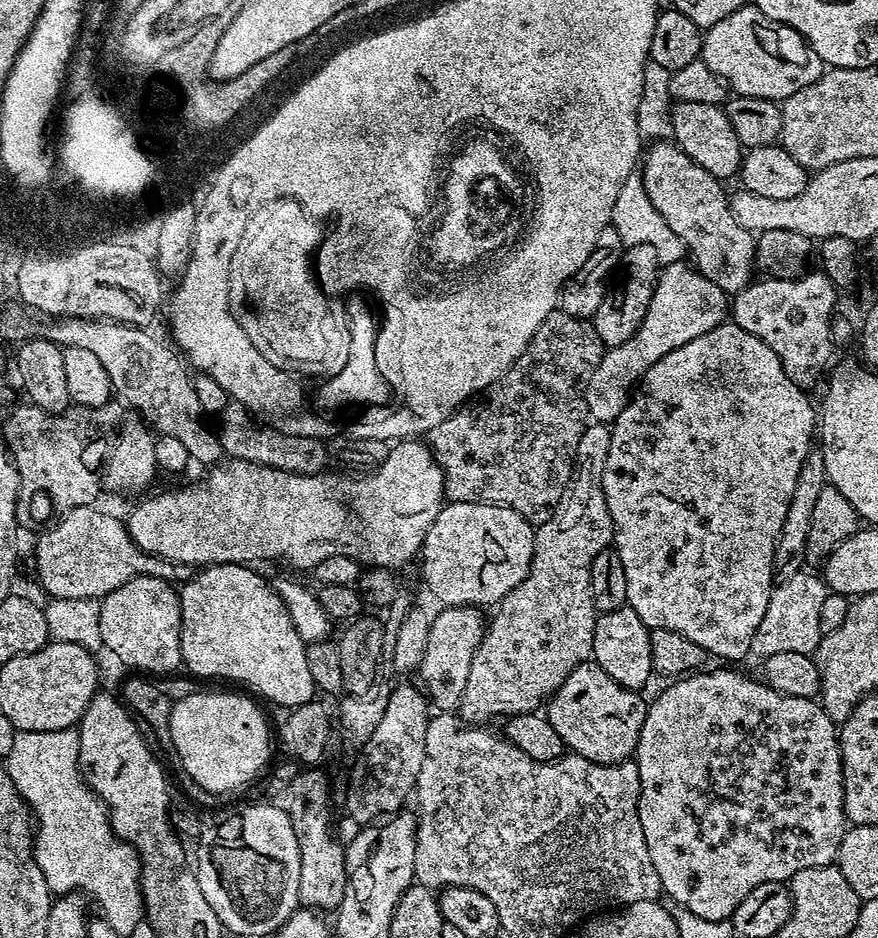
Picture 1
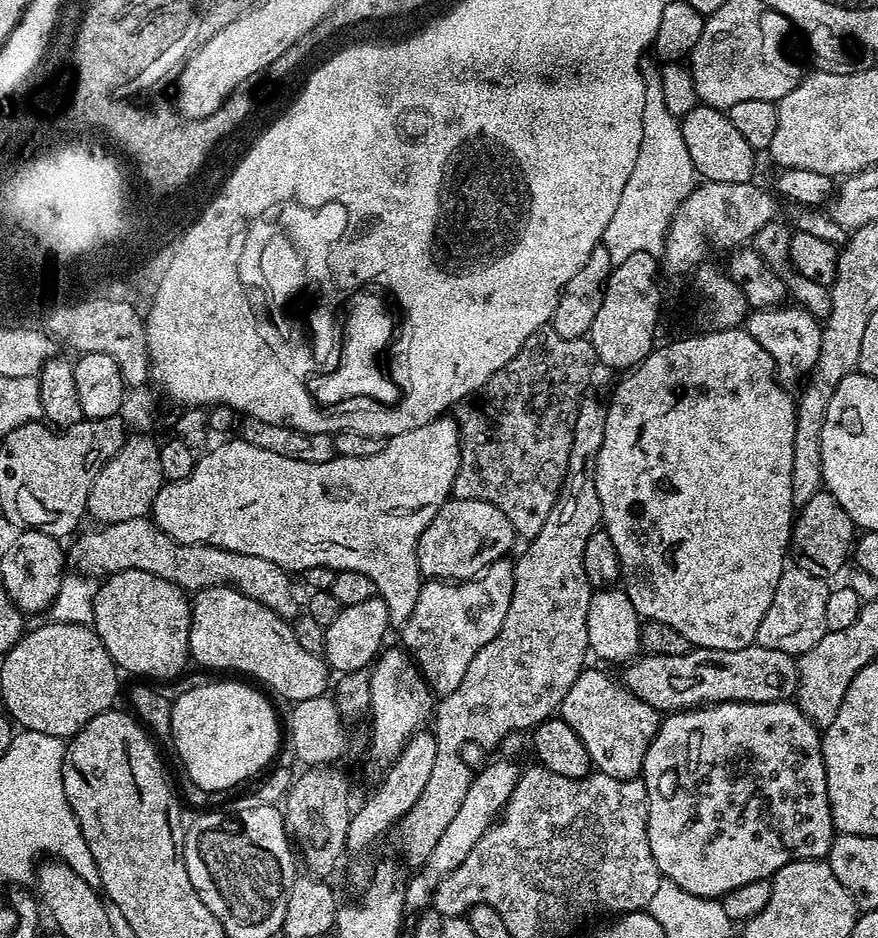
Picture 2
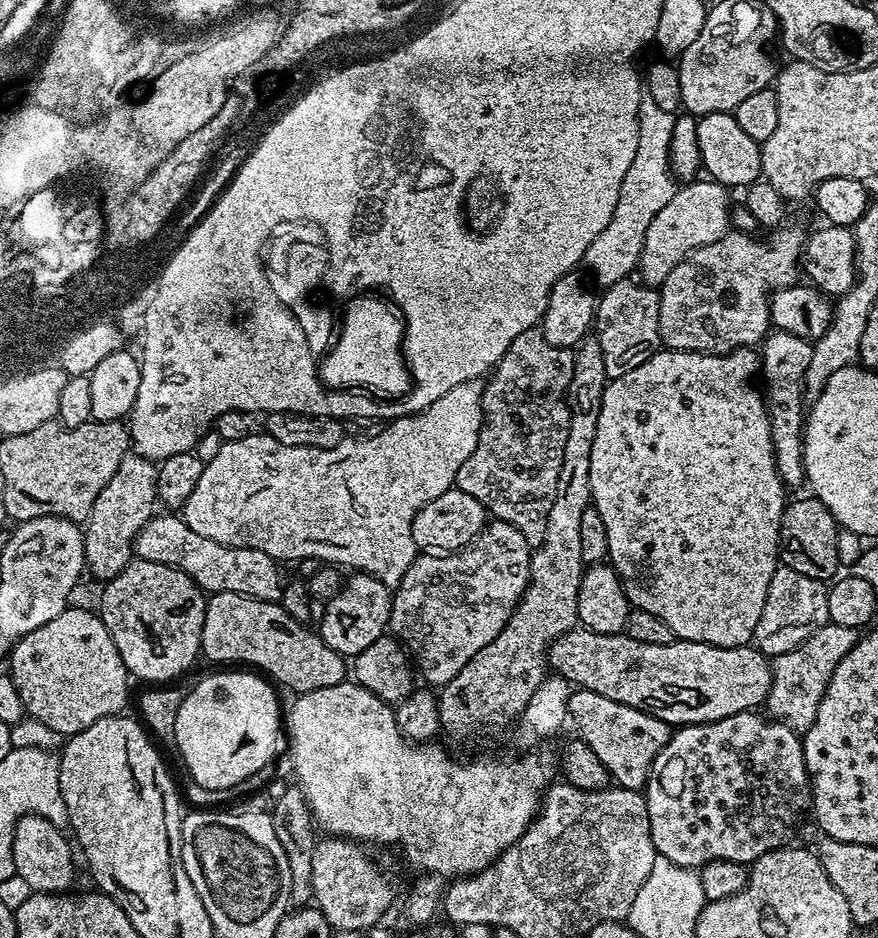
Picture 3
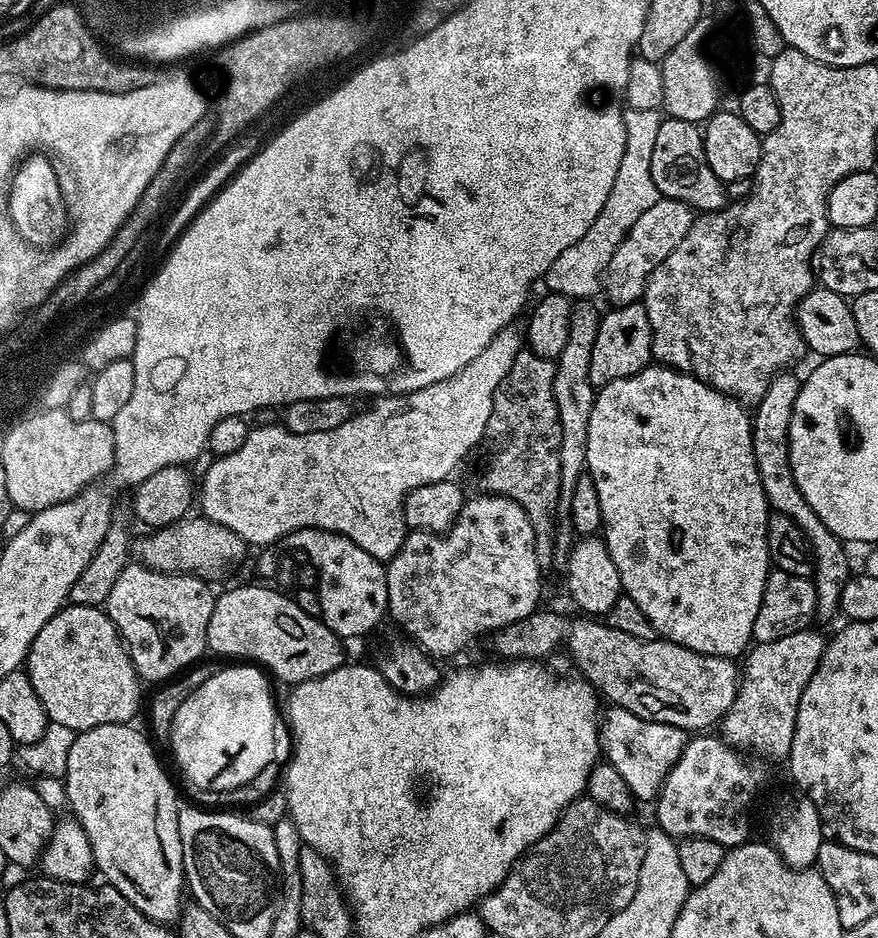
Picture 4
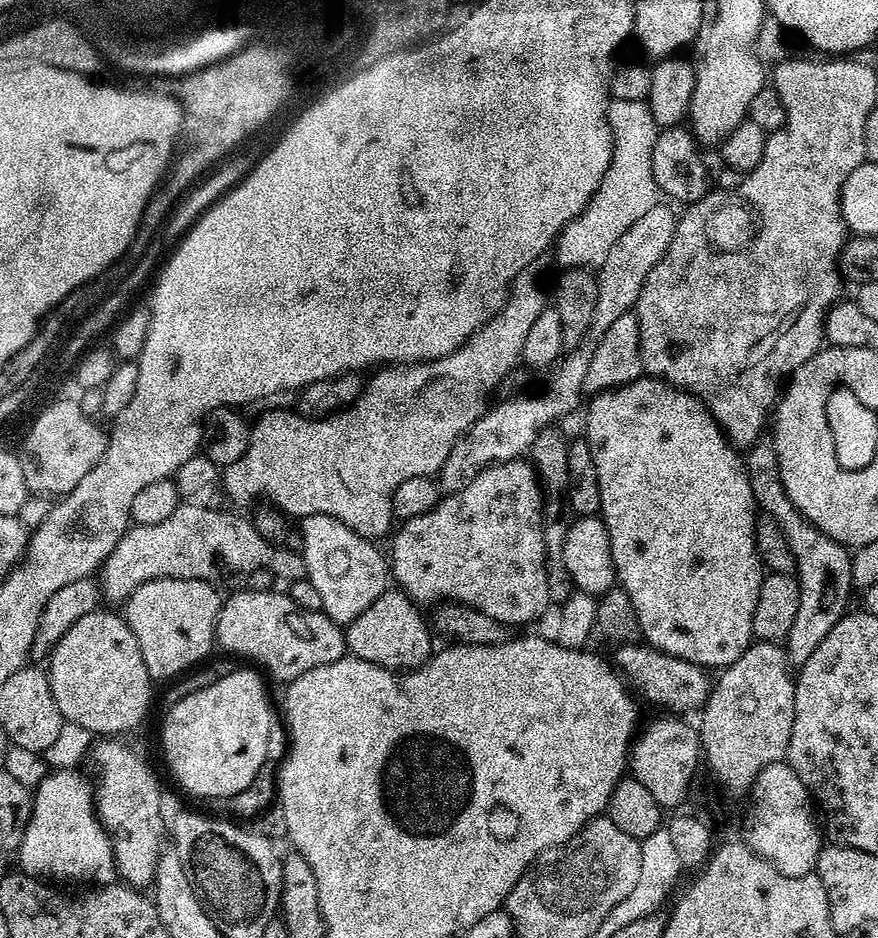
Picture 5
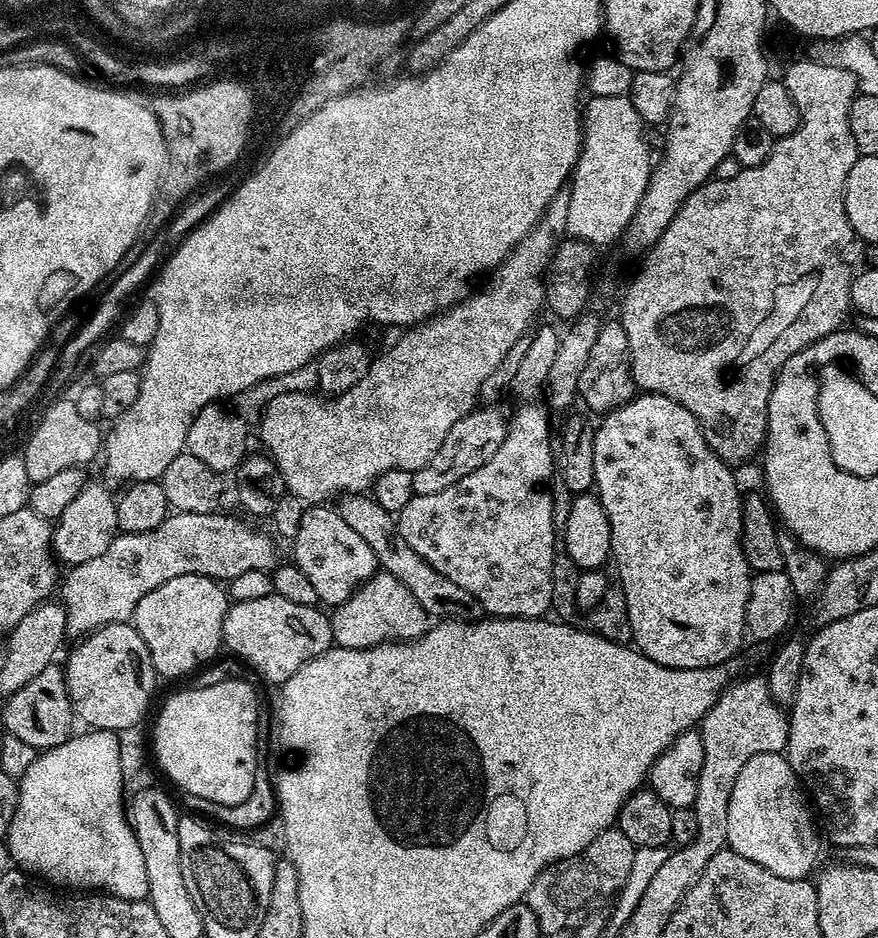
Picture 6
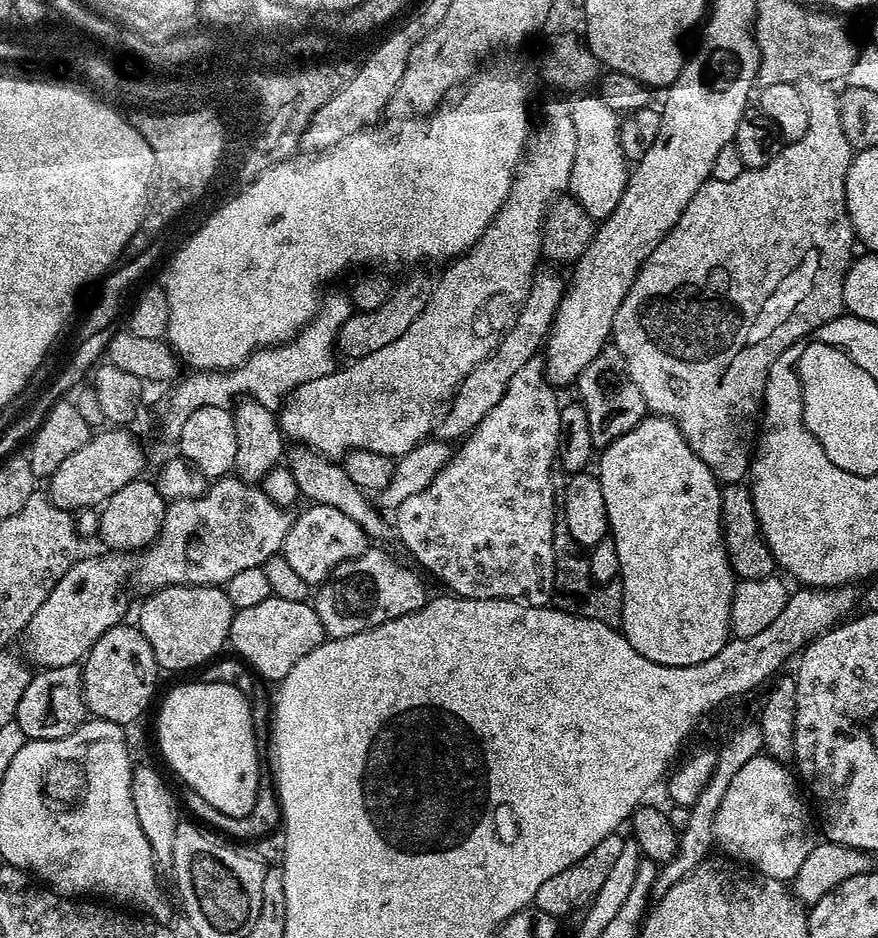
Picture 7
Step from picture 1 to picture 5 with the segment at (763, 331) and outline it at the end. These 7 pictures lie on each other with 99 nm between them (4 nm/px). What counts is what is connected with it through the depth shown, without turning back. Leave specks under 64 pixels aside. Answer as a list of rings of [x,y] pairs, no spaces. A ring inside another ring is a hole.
[[[757,442],[747,449],[744,456],[744,465],[750,478],[750,490],[754,490],[757,509],[761,513],[772,516],[774,522],[778,522],[782,534],[786,534],[786,540],[790,542],[790,550],[794,550],[794,560],[796,562],[794,575],[800,589],[798,590],[798,614],[794,614],[794,623],[790,625],[786,651],[788,663],[799,666],[806,662],[806,658],[810,658],[810,654],[814,654],[814,650],[818,650],[822,638],[826,638],[826,634],[830,634],[830,630],[834,630],[837,622],[849,611],[848,599],[851,598],[852,592],[854,593],[852,552],[834,538],[822,534],[822,530],[818,530],[818,526],[814,526],[814,522],[810,522],[810,518],[806,518],[806,514],[802,514],[802,510],[798,510],[798,506],[794,502],[790,502],[790,494],[786,492],[786,486],[782,486],[782,474],[780,473],[776,445],[772,442],[764,443]]]

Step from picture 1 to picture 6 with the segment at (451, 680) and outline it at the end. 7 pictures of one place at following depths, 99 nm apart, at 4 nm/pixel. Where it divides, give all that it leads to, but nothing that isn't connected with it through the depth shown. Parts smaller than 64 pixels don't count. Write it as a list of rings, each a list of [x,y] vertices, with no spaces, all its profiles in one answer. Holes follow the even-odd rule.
[[[543,403],[520,404],[516,413],[511,413],[508,421],[508,437],[498,446],[498,450],[478,470],[466,474],[466,478],[458,478],[452,486],[446,486],[446,490],[438,490],[438,494],[413,495],[410,502],[398,514],[398,527],[400,536],[410,542],[410,550],[418,554],[431,568],[438,570],[438,574],[446,574],[454,586],[462,586],[462,590],[470,590],[474,598],[480,603],[481,609],[489,617],[513,616],[514,618],[526,618],[534,620],[545,615],[544,611],[552,608],[552,587],[550,586],[550,570],[554,566],[554,554],[558,551],[558,516],[552,513],[552,492],[548,489],[548,483],[554,480],[554,432],[548,429],[549,409]]]

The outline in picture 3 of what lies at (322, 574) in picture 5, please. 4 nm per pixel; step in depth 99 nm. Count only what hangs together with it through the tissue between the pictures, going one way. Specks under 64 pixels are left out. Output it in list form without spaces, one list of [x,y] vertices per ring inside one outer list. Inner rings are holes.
[[[353,571],[344,584],[328,599],[324,617],[318,622],[318,634],[339,656],[353,658],[366,646],[371,646],[389,631],[388,619],[392,609],[393,593],[369,572]]]

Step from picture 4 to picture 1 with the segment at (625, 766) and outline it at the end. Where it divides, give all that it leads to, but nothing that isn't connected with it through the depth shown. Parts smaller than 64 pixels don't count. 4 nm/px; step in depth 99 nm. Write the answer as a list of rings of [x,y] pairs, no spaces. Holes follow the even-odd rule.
[[[594,662],[580,664],[562,682],[562,686],[546,704],[550,726],[558,730],[565,749],[571,750],[590,762],[618,764],[635,753],[638,738],[642,734],[642,722],[646,722],[648,704],[639,691],[622,686]]]

